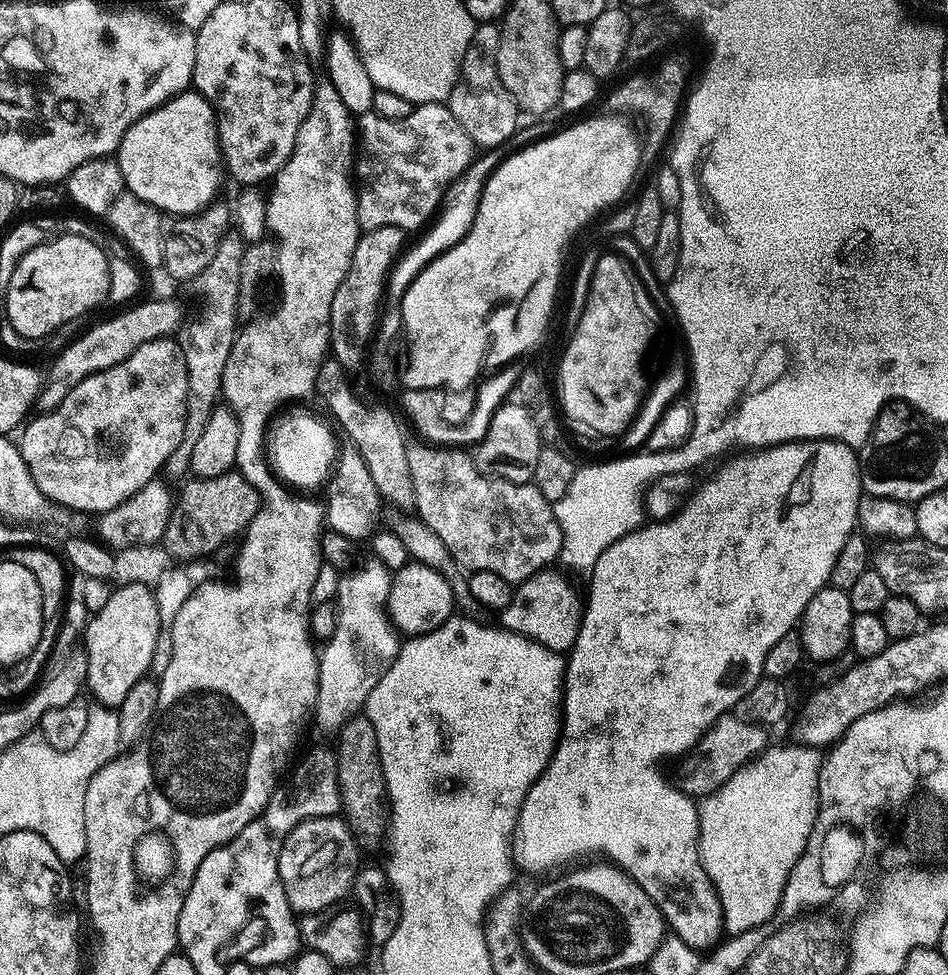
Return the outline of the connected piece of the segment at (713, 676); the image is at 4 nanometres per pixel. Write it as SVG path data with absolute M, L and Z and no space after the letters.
M806 440L803 442L789 442L787 444L774 444L767 448L757 448L748 450L743 453L745 456L736 456L733 460L725 459L720 469L713 474L712 480L708 480L704 485L697 487L684 500L682 507L678 512L671 515L667 520L657 520L655 522L645 523L643 526L635 528L630 534L626 534L622 538L618 538L618 542L614 542L607 550L598 558L598 562L590 570L592 576L592 585L588 588L588 596L586 592L586 603L584 604L584 621L580 623L578 630L578 638L572 651L567 653L566 667L564 670L564 687L562 689L562 727L560 729L560 738L556 746L556 751L552 753L552 761L544 767L544 773L535 780L530 786L530 790L526 794L526 798L520 807L520 816L516 820L516 831L513 837L513 855L517 865L520 864L524 868L542 868L544 866L552 868L555 864L560 864L563 860L568 860L571 856L580 856L583 852L605 852L607 859L612 861L616 866L623 869L633 879L640 884L642 890L646 890L646 894L660 908L660 913L664 916L667 927L670 929L671 935L677 936L682 942L686 942L686 946L697 950L708 950L713 946L719 945L724 932L724 915L722 914L722 906L720 899L716 893L716 887L710 882L710 878L706 874L706 870L700 861L700 814L698 804L691 796L687 796L685 792L681 792L675 783L670 782L660 773L660 756L676 756L683 757L692 751L696 744L704 736L704 732L708 727L717 720L719 716L731 713L736 707L736 703L743 698L744 695L750 694L755 688L755 684L764 676L764 659L766 654L770 654L770 646L774 646L774 642L778 642L778 638L782 638L787 632L793 631L799 625L800 618L803 616L806 606L810 602L810 598L814 598L814 594L818 594L820 588L825 587L832 579L832 571L834 570L834 562L838 559L838 550L842 550L842 546L846 546L846 538L850 538L857 531L858 525L856 515L858 514L858 502L862 495L860 486L860 465L857 449L852 448L849 444L843 444L841 440Z

